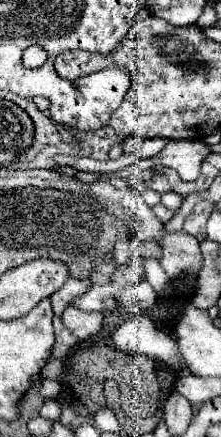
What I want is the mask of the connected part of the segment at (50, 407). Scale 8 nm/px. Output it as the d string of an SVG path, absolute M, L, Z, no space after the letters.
M47 401L47 403L41 407L41 417L49 419L49 421L59 421L59 417L61 417L61 407L59 407L55 401Z

